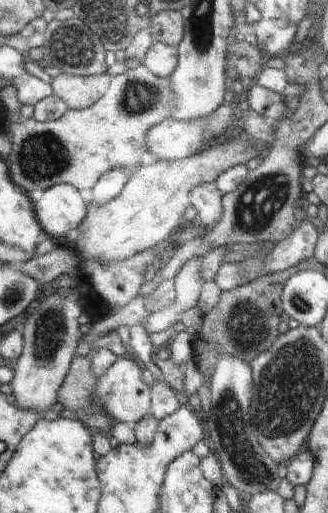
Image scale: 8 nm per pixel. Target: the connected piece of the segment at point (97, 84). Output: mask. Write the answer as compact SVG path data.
M62 72L50 85L53 94L59 96L68 108L83 110L106 96L110 75L106 72L95 76L71 76Z

